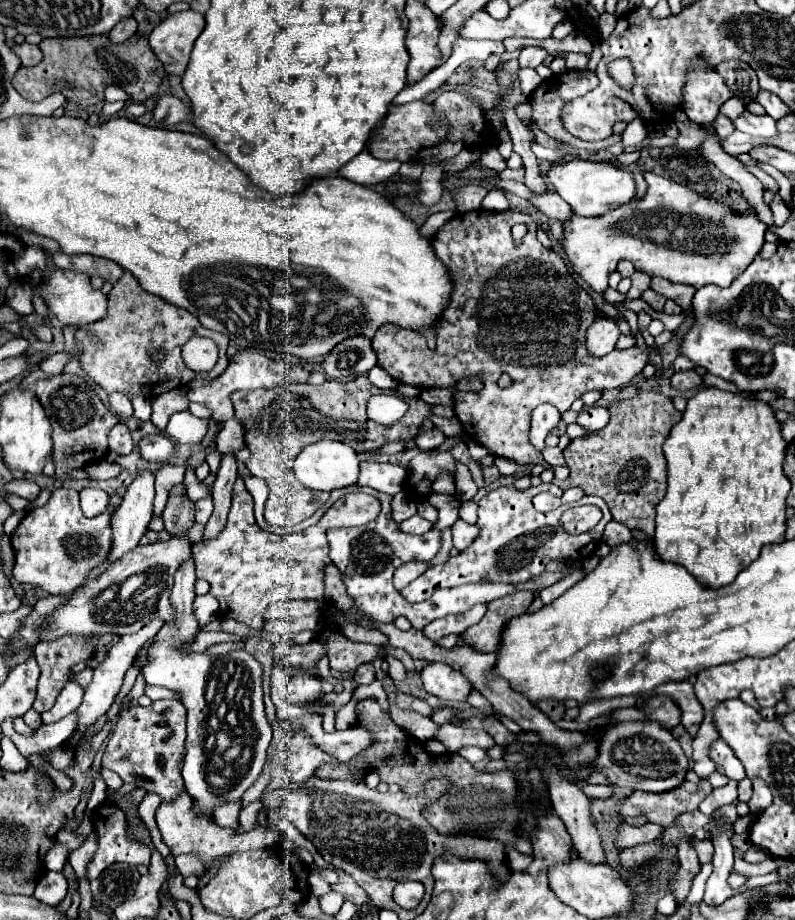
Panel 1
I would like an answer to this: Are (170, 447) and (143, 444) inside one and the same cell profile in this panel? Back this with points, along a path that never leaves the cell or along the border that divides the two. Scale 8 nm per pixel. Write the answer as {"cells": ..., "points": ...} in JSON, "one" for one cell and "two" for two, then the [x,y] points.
{"cells":"one","points":[[148,450],[143,446]]}

